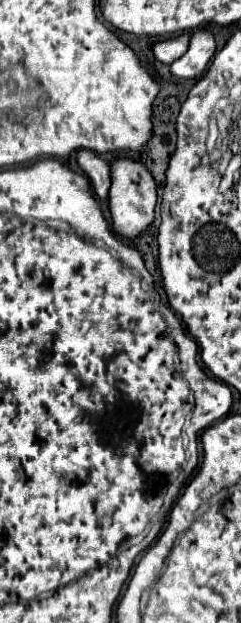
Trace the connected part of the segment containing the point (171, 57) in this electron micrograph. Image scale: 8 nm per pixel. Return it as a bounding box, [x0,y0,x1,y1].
[153,33,191,65]

